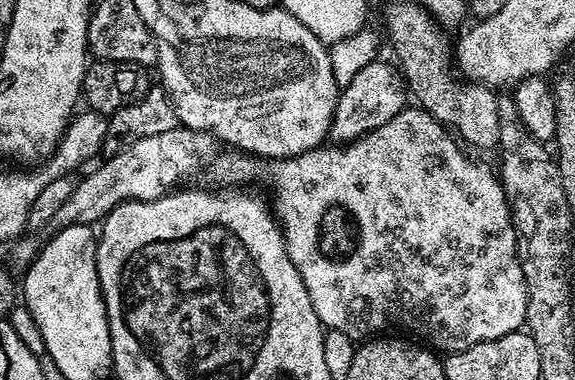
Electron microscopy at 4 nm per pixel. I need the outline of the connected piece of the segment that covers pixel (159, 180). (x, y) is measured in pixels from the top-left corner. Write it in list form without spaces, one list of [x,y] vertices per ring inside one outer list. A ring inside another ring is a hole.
[[[177,126],[151,138],[141,138],[134,146],[126,146],[118,154],[107,157],[89,176],[75,181],[70,198],[58,206],[47,227],[59,230],[71,224],[89,226],[103,221],[109,212],[129,200],[161,200],[173,190],[179,189],[187,176],[207,169],[218,155],[218,140],[211,132],[199,132],[193,128]]]

